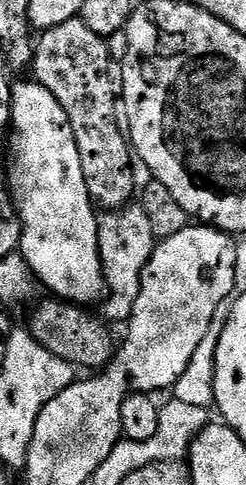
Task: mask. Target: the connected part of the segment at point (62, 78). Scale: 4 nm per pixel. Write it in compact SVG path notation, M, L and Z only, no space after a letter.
M78 17L65 21L65 25L50 27L38 36L35 43L33 79L49 89L49 93L57 97L61 109L65 109L75 144L81 153L81 169L85 173L91 202L96 208L104 207L102 210L110 213L132 202L135 175L131 172L133 148L121 126L117 97L110 84L109 71L113 58L107 46L108 40L93 33Z

